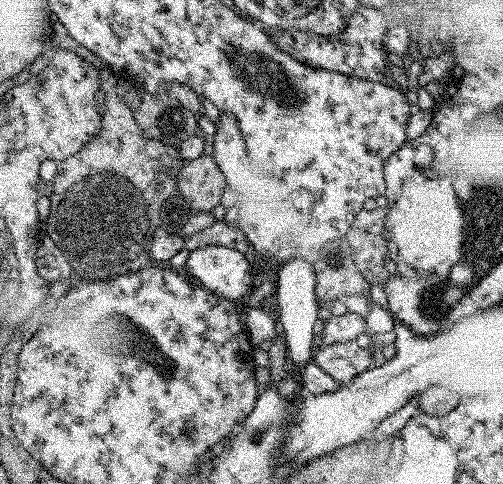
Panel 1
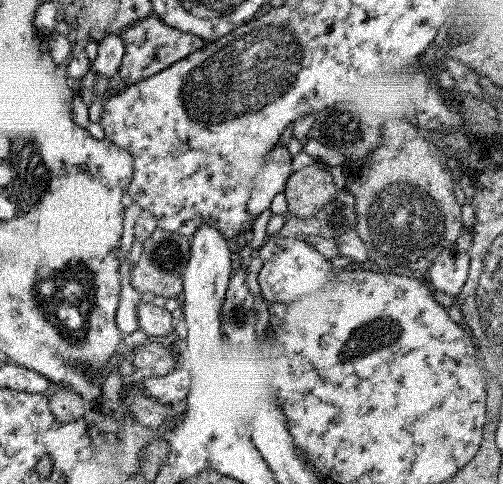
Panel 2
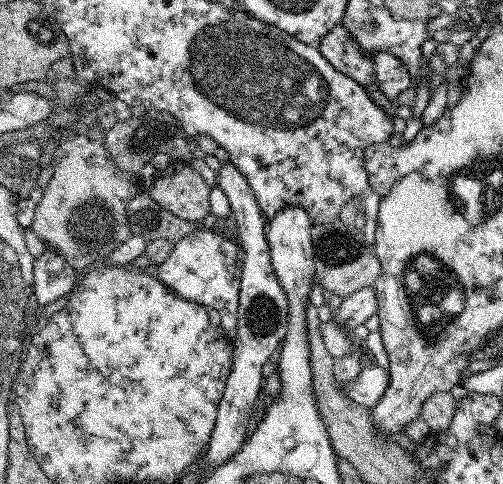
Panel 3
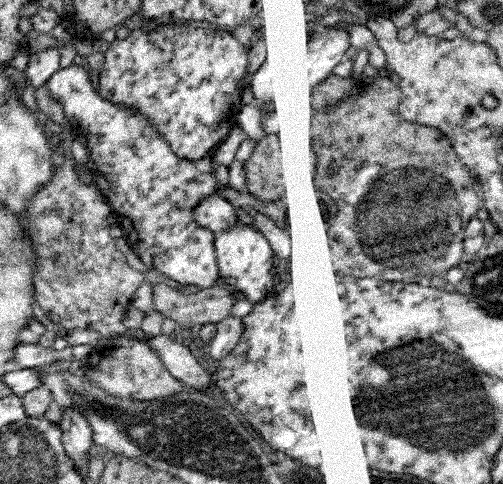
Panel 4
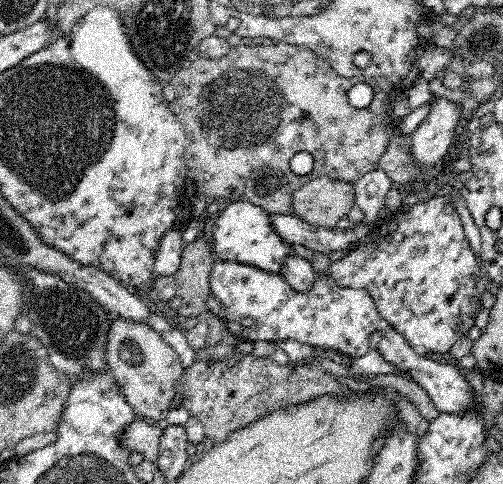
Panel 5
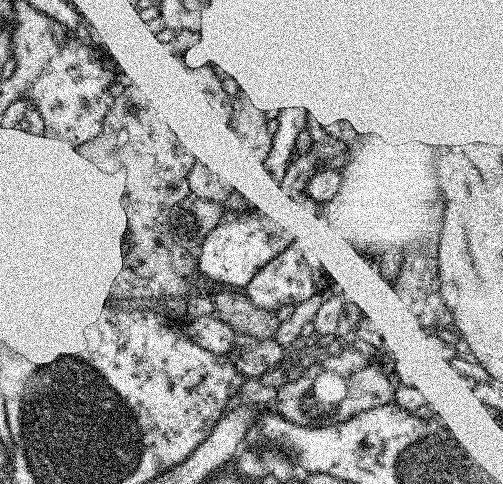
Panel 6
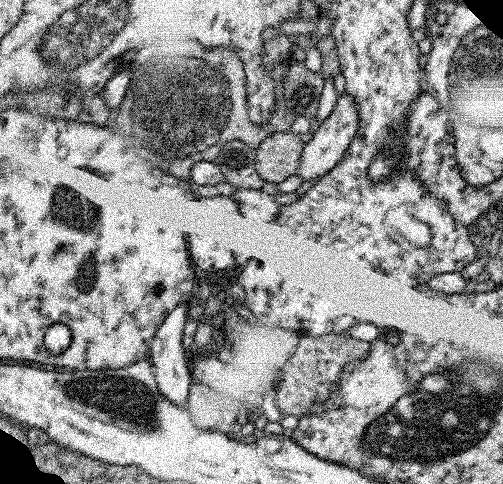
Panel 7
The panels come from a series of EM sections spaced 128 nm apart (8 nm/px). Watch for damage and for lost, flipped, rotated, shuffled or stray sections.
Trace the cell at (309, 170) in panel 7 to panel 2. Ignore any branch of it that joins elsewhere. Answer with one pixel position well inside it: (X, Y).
(276, 169)

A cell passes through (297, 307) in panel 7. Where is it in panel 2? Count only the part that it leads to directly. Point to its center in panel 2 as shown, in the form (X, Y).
(198, 133)

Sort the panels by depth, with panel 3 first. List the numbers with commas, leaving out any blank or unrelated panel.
3, 2, 1, 7, 4, 5, 6

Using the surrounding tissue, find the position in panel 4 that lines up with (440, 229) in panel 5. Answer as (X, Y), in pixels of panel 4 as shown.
(211, 57)

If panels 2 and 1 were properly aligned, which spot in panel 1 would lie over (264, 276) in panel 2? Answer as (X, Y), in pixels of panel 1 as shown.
(238, 276)

